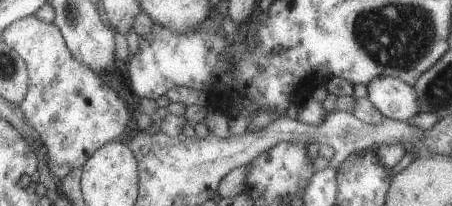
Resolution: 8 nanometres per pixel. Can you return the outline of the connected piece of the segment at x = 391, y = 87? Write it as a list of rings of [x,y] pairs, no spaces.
[[[375,76],[366,85],[366,98],[384,118],[405,122],[419,113],[412,86],[392,76]]]

